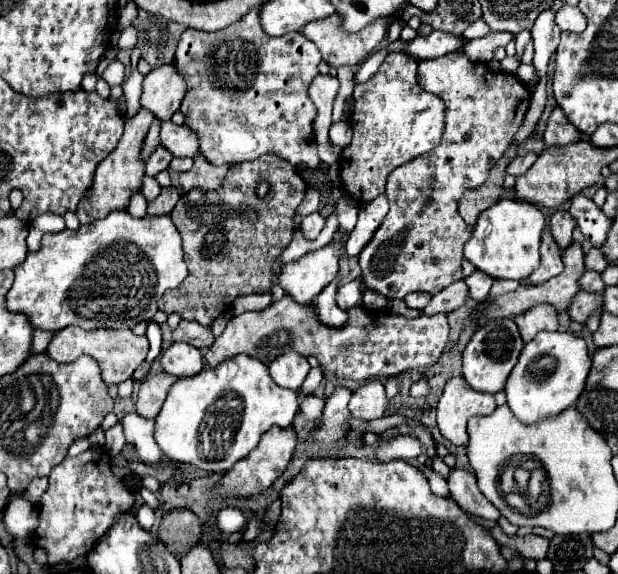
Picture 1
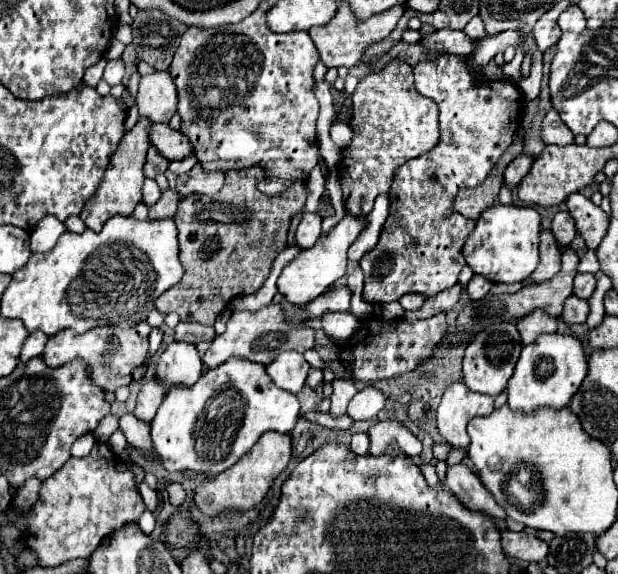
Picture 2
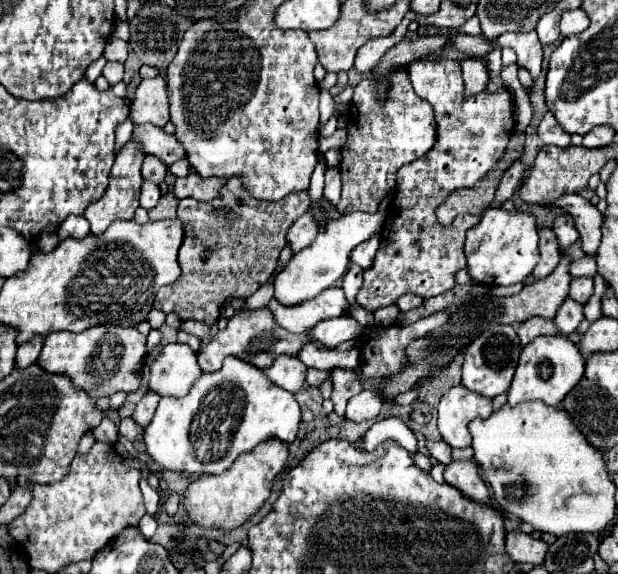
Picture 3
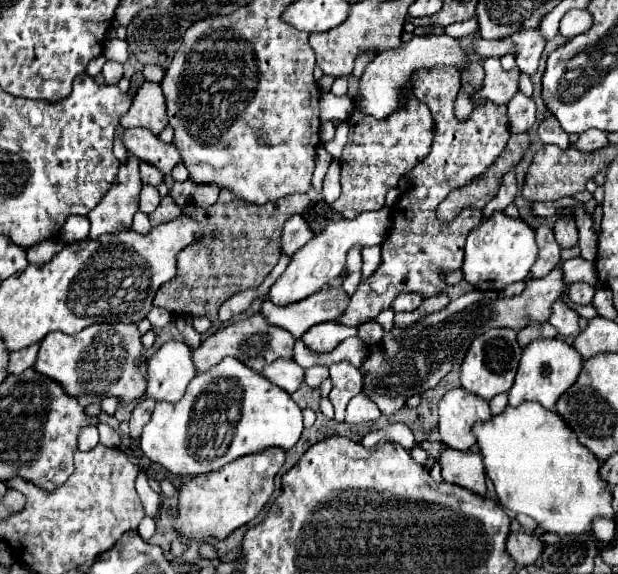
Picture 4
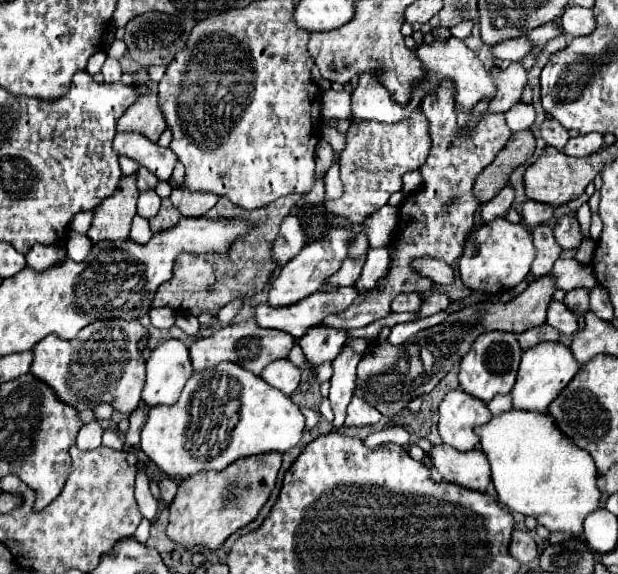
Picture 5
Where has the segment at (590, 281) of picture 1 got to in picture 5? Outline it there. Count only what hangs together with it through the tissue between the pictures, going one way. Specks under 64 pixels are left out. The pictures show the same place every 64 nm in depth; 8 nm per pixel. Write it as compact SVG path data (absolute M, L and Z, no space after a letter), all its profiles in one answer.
M576 288L566 292L564 304L568 306L568 310L572 310L576 316L582 316L584 312L588 312L588 290L586 288Z

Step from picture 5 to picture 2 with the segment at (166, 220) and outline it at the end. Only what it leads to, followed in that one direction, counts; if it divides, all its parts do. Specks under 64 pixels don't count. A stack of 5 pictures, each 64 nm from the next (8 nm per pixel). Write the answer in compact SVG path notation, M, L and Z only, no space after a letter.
M166 190L166 192L162 192L160 200L158 200L154 206L150 206L150 214L148 214L148 218L152 218L152 220L172 218L172 216L176 214L178 200L180 200L178 192L174 192L174 190Z

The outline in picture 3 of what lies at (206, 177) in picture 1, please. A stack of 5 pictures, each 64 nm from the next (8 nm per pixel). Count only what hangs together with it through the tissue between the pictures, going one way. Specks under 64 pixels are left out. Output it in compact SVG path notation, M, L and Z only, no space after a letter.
M190 172L186 178L176 178L174 182L174 196L182 198L196 198L196 200L214 200L222 188L224 180L220 178L200 178L196 172Z

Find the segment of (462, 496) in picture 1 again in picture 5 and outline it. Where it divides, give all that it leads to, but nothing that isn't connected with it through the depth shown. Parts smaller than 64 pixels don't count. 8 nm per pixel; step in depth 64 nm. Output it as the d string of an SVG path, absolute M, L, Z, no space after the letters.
M442 442L434 444L426 456L446 482L454 482L478 492L484 492L490 482L490 468L482 450L460 452Z

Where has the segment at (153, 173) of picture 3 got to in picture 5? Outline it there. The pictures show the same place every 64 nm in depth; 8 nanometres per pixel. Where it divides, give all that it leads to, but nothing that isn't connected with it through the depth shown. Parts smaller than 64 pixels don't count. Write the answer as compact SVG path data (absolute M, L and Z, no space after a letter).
M138 168L136 172L136 186L140 192L144 190L154 190L156 188L156 176L152 176L152 172L148 172L146 168Z

